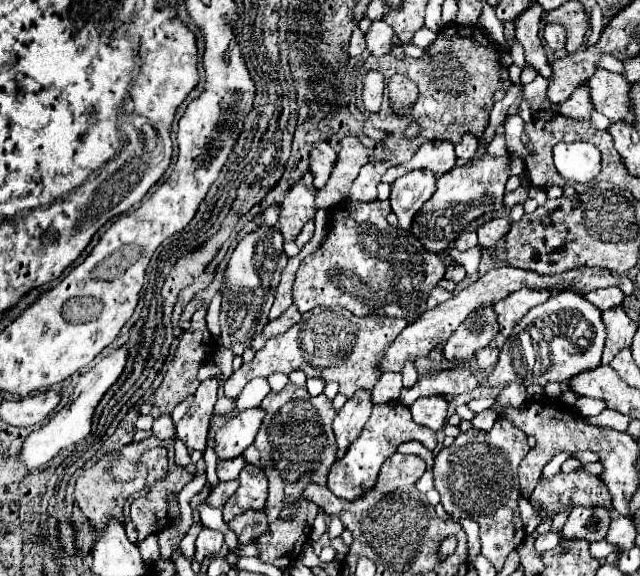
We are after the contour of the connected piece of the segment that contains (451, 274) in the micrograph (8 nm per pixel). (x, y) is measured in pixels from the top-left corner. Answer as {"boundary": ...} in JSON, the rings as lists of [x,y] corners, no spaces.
{"boundary":[[[439,253],[439,259],[443,259],[445,263],[447,263],[447,273],[445,273],[445,279],[451,279],[451,281],[461,281],[465,277],[465,269],[457,263],[457,261],[453,261],[449,255],[445,255],[445,253]]]}

